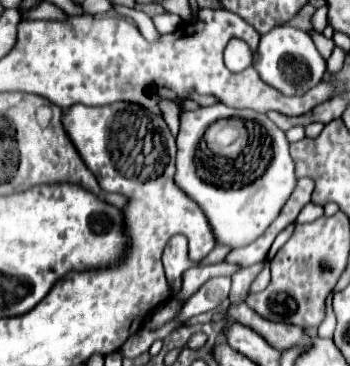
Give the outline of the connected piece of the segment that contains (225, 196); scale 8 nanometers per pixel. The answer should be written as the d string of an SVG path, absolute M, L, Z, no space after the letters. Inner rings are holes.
M222 103L210 107L198 107L194 111L184 111L180 115L178 133L178 153L176 153L176 185L202 207L210 229L216 237L216 247L226 245L230 251L248 245L258 239L270 223L278 217L278 211L296 187L294 161L288 153L288 139L282 129L278 129L266 115L250 109L232 109ZM238 117L246 123L250 131L248 147L238 155L238 159L228 161L228 165L218 167L220 161L208 161L210 167L198 167L196 151L202 141L204 131L218 119Z

